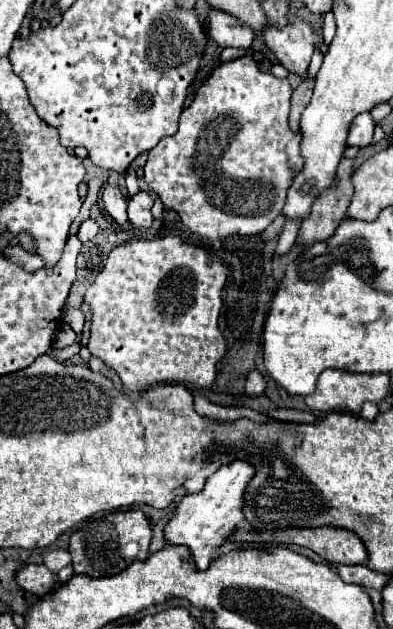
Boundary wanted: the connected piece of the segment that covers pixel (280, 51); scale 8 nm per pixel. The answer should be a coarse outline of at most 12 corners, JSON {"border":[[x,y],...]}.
{"border":[[295,20],[261,38],[289,72],[307,72],[315,32]]}

